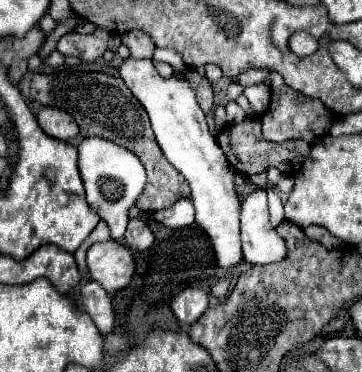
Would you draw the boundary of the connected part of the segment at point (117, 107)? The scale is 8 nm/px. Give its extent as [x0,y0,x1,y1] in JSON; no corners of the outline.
[30,70,190,212]

